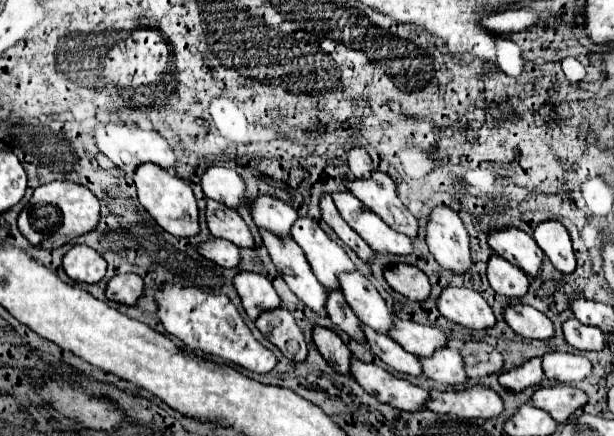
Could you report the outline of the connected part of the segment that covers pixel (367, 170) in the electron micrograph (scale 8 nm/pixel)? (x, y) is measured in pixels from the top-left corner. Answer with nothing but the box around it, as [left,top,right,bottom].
[348,148,374,178]

